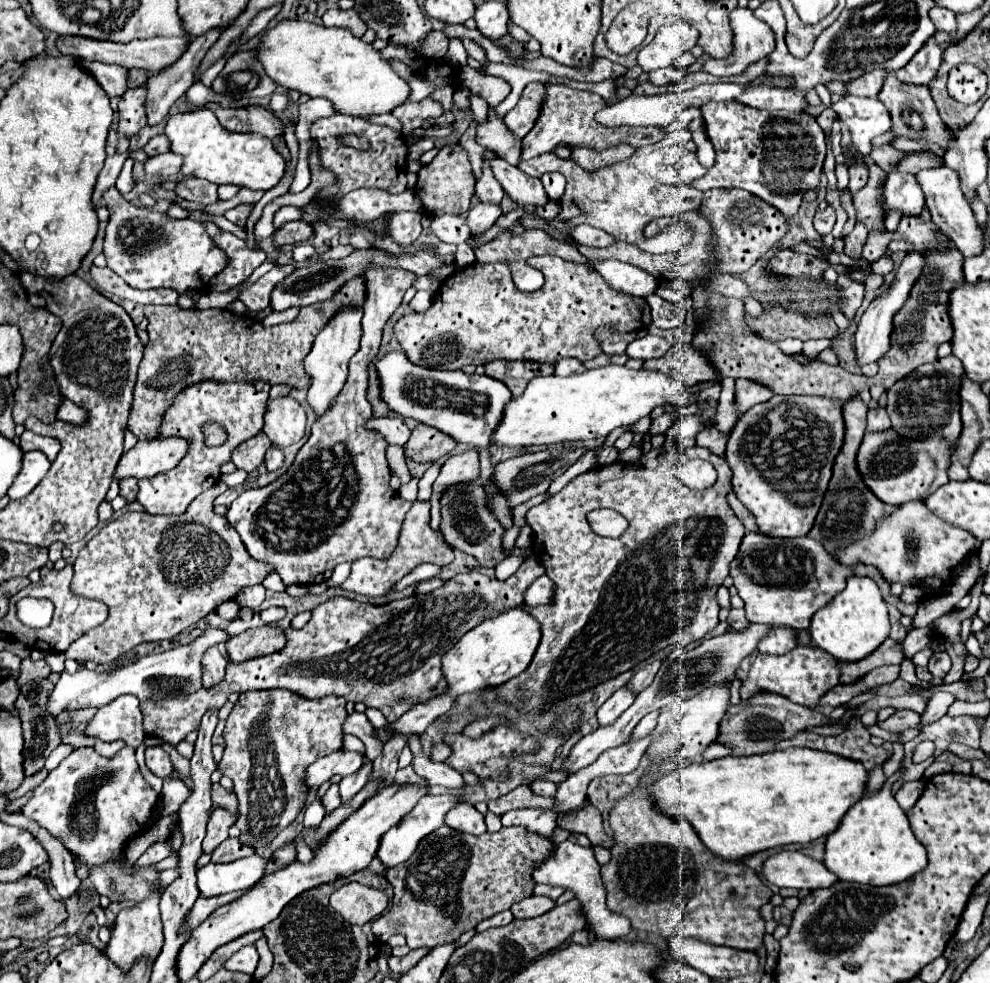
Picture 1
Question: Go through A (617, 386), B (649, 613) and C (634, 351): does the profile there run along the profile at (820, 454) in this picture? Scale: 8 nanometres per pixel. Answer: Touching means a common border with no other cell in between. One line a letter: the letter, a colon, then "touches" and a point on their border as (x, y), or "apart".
A: apart
B: touches (730, 471)
C: apart

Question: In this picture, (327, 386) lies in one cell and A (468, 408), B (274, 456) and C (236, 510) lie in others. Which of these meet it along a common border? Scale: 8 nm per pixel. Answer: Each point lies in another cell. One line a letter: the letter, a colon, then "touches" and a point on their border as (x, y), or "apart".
A: apart
B: apart
C: touches (347, 365)

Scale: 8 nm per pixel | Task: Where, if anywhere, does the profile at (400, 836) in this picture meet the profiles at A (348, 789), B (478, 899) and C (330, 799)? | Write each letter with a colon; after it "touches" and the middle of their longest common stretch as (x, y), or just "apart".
A: apart
B: touches (416, 847)
C: apart

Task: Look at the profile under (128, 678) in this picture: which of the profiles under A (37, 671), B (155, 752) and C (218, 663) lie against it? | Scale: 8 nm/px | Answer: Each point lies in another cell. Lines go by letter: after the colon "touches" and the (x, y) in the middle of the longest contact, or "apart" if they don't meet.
A: touches (47, 664)
B: apart
C: touches (202, 663)

